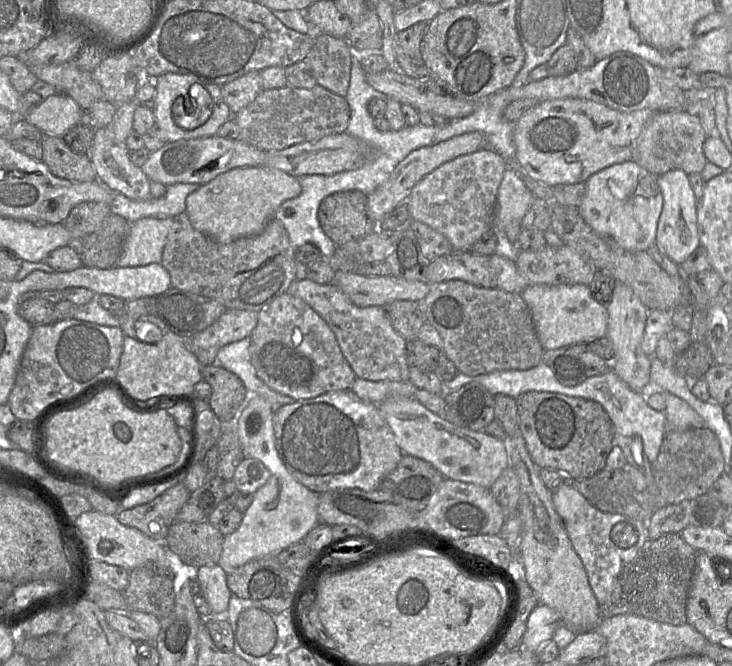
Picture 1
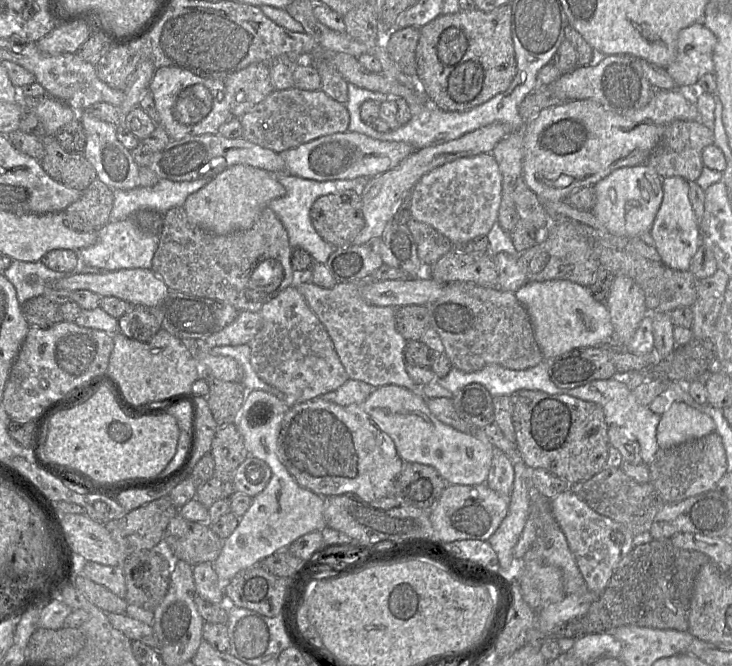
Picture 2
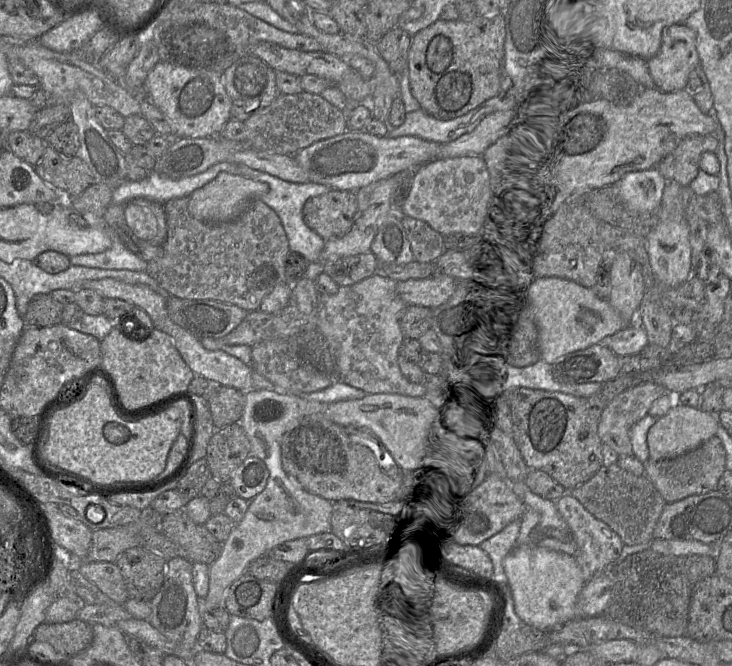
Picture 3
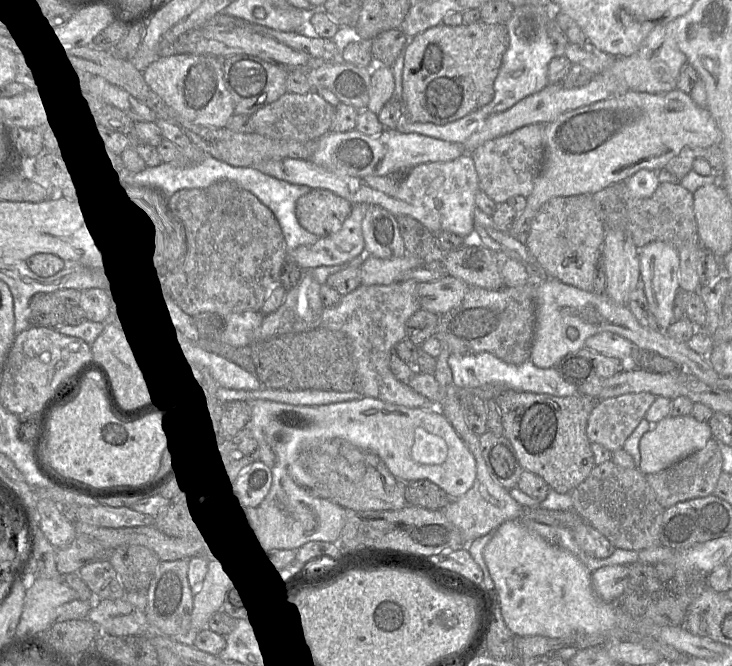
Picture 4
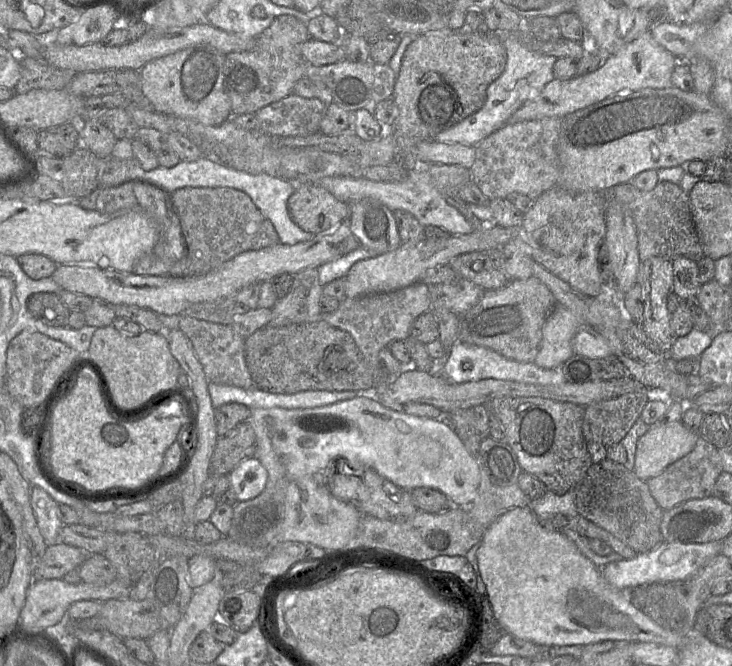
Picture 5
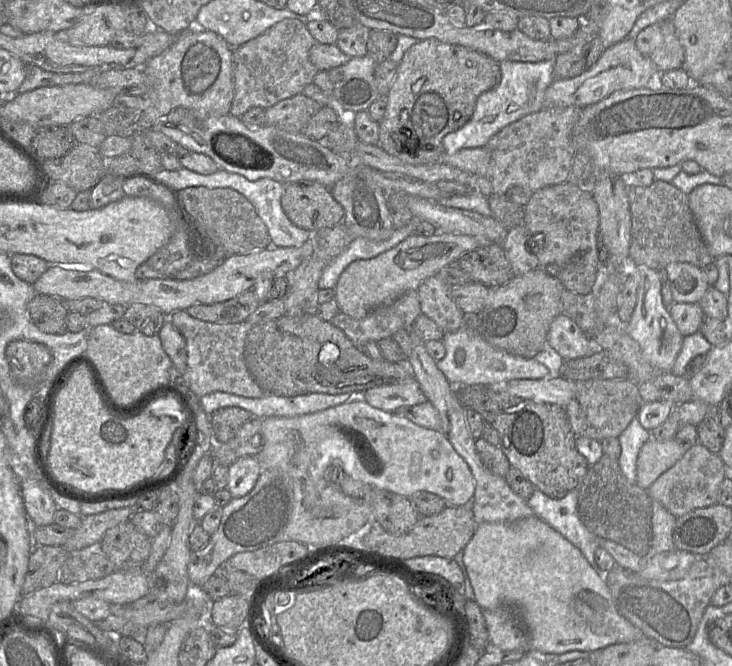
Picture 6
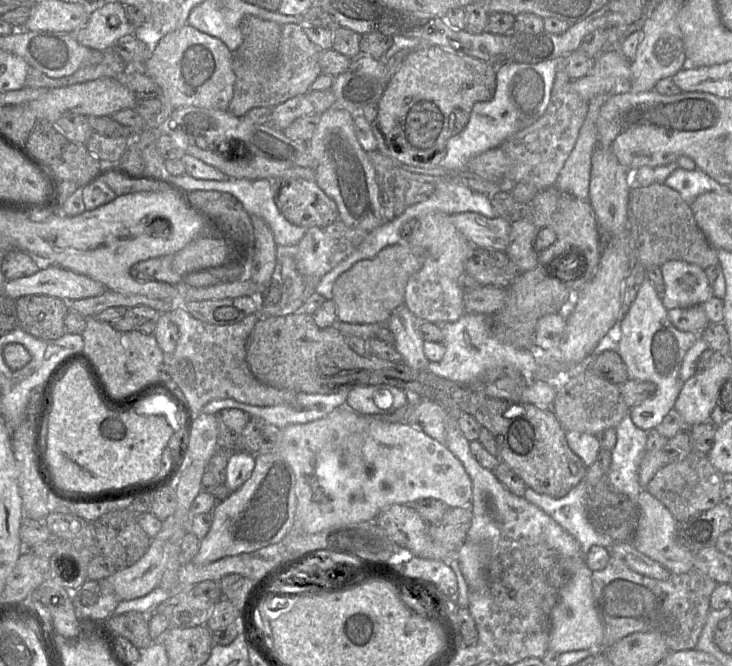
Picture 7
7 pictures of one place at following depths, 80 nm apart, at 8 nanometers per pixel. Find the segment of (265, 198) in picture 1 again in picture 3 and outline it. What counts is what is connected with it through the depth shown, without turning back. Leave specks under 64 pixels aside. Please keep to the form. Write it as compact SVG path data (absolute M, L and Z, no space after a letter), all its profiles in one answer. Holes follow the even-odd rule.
M221 172L216 178L203 187L196 189L188 197L188 209L195 219L203 222L227 222L238 217L249 201L258 199L268 191L269 186L267 183L229 174L227 172Z

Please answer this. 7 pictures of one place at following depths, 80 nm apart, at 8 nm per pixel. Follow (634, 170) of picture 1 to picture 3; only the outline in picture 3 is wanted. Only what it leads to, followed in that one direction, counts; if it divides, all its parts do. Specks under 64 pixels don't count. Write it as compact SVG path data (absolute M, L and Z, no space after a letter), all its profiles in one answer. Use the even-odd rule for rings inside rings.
M656 167L626 173L617 183L624 205L636 213L649 213L660 206L666 179Z

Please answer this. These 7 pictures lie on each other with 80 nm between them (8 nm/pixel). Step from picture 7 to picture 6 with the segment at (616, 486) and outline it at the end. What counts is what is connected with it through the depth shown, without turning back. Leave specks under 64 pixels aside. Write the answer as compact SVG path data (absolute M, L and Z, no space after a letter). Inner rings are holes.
M634 418L629 426L618 437L621 454L618 458L619 467L630 483L637 483L637 459L642 446L651 438L638 418Z

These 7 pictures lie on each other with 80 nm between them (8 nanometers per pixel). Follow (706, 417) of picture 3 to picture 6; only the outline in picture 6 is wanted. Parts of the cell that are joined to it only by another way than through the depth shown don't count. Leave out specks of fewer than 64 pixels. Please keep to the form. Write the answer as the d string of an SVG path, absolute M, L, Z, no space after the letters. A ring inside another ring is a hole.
M650 438L641 448L637 459L637 484L640 488L648 490L649 487L668 469L674 466L688 449L675 439L660 442Z

